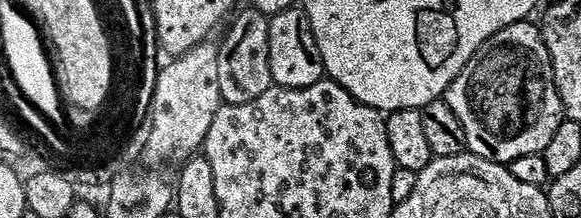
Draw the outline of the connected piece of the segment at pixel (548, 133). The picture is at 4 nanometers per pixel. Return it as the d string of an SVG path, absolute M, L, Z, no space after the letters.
M521 23L513 25L510 33L511 36L516 36L516 41L522 48L528 49L525 53L488 53L472 62L468 68L463 69L458 75L458 79L448 88L446 94L446 104L453 115L460 120L460 125L464 129L464 139L466 142L467 152L473 153L476 157L481 157L484 161L497 161L498 164L504 167L511 166L513 161L522 159L523 157L539 157L544 154L550 147L550 143L554 139L554 135L558 131L558 127L565 121L564 104L560 98L560 90L556 88L556 76L552 70L552 57L548 53L548 48L544 46L542 33L539 28L531 29L531 24Z

